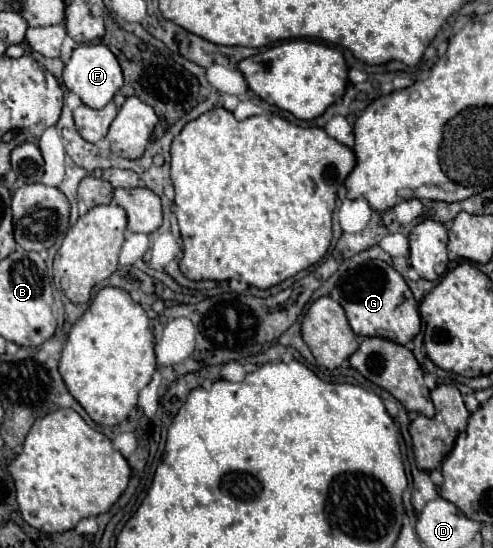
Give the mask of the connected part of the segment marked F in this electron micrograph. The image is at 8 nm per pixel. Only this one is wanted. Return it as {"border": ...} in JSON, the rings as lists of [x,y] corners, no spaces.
{"border":[[[81,44],[81,46],[77,46],[75,50],[73,50],[73,54],[71,54],[71,60],[64,64],[63,74],[62,74],[62,84],[67,93],[65,93],[65,97],[69,92],[76,94],[82,104],[80,106],[89,106],[89,108],[103,108],[105,104],[109,104],[109,102],[113,102],[113,98],[115,96],[115,92],[123,86],[123,74],[121,74],[121,66],[119,66],[119,62],[117,62],[117,58],[113,56],[113,52],[105,46],[105,44]]]}

